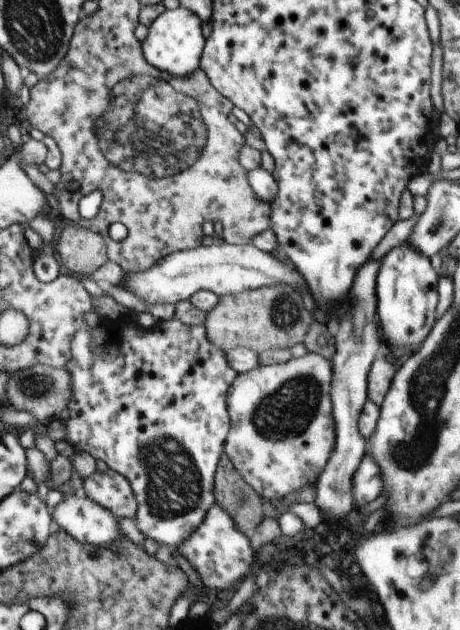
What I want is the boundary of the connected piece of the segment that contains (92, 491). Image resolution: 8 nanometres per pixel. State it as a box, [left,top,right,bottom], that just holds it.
[83,471,136,518]

